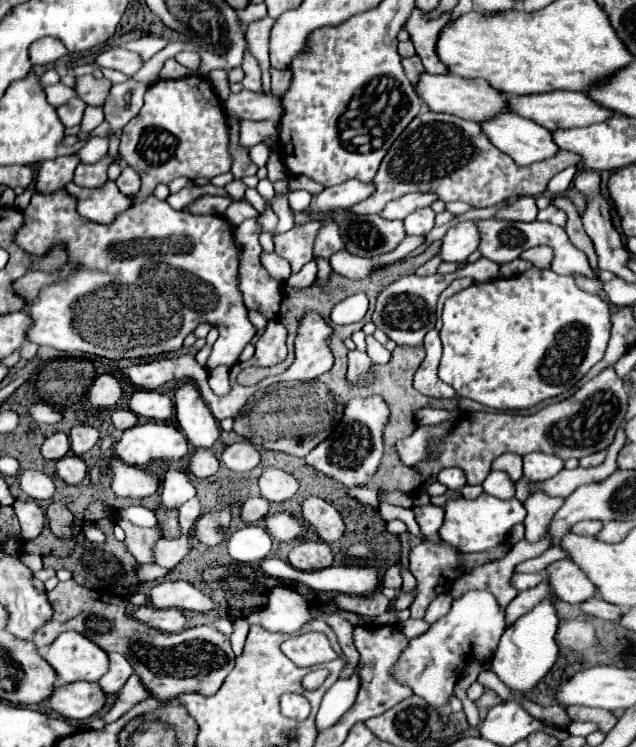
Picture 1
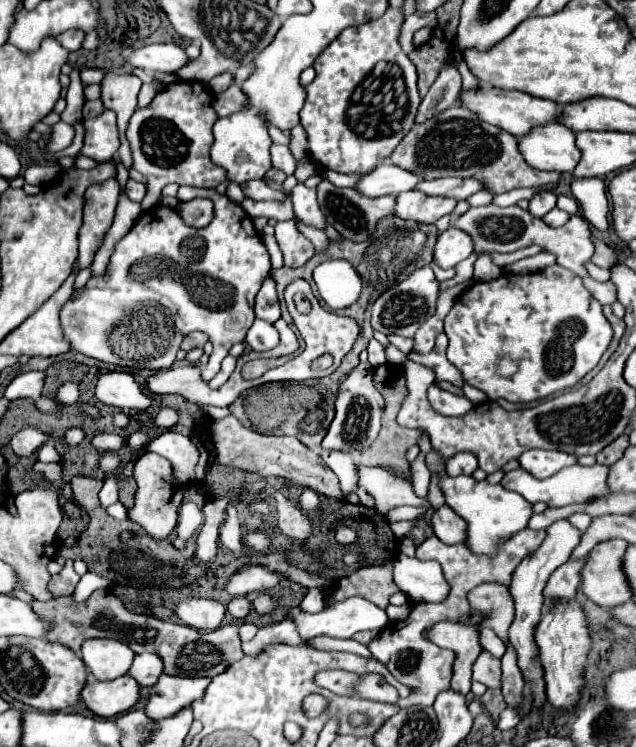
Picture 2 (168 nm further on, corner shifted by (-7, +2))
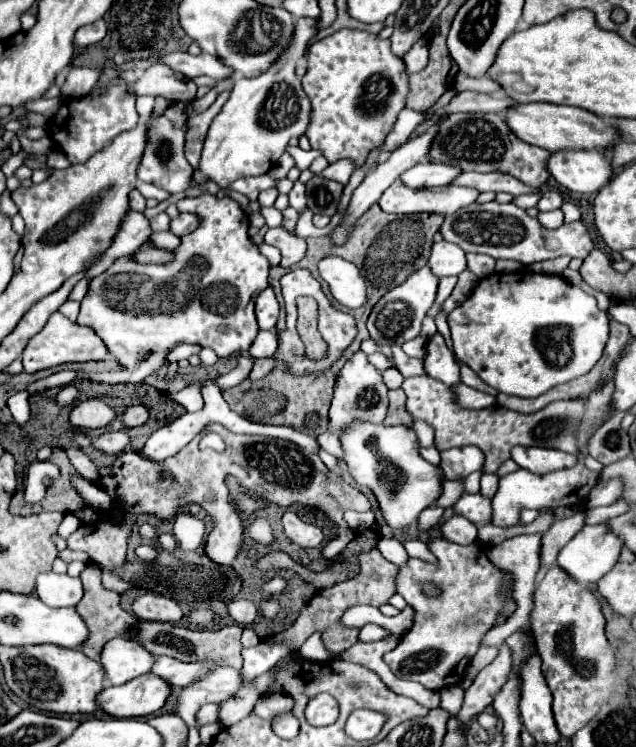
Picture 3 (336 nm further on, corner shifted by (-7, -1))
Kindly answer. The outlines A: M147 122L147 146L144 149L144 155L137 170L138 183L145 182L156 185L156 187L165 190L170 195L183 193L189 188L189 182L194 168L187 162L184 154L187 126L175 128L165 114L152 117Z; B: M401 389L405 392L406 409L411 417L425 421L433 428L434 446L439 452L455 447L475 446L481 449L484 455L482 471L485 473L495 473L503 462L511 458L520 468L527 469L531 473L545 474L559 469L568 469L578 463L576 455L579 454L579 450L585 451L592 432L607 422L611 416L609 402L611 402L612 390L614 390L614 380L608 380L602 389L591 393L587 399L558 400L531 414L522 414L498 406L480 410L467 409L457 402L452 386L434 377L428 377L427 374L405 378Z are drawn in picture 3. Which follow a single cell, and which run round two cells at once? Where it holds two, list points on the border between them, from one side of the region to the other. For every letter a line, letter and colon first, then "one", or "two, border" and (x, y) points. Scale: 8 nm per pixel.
A: one
B: two, border (575, 456), (559, 448), (517, 444), (510, 450), (510, 457)

